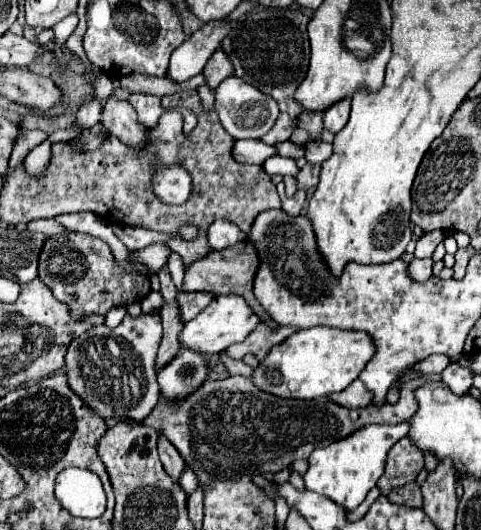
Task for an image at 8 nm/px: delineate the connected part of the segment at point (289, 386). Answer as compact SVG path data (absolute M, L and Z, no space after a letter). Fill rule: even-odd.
M328 326L306 328L298 330L282 344L272 346L264 362L254 368L252 382L256 388L280 398L312 400L344 390L352 380L358 378L368 358L372 358L372 352L374 344L366 332L340 330Z

